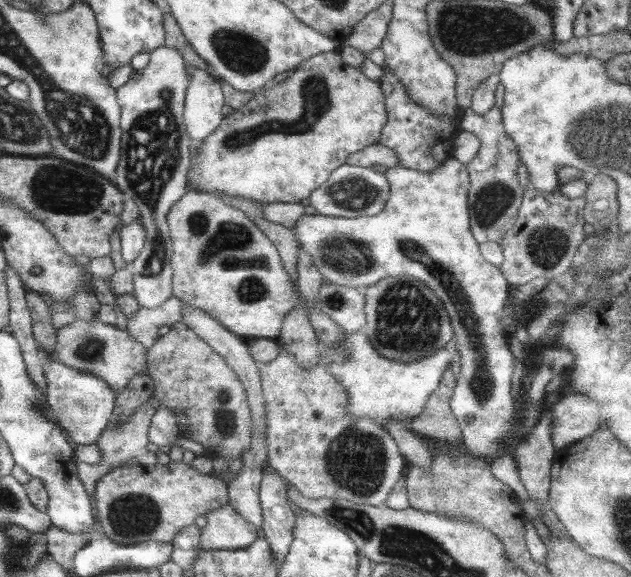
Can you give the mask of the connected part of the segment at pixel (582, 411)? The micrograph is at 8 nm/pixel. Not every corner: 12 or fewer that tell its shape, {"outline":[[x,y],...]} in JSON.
{"outline":[[585,395],[551,406],[553,446],[564,449],[602,426]]}

